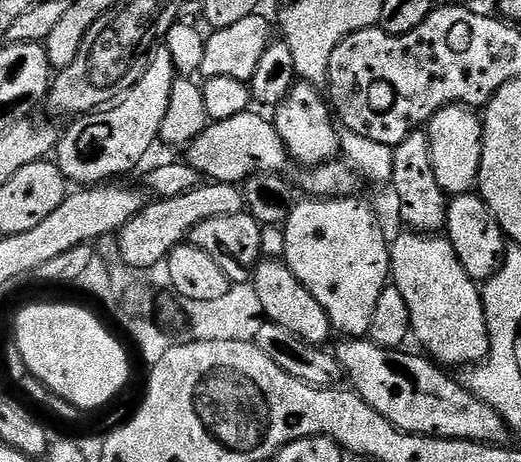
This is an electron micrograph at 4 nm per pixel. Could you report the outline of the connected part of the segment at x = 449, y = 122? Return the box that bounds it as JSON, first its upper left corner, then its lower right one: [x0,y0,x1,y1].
[425,104,483,196]

